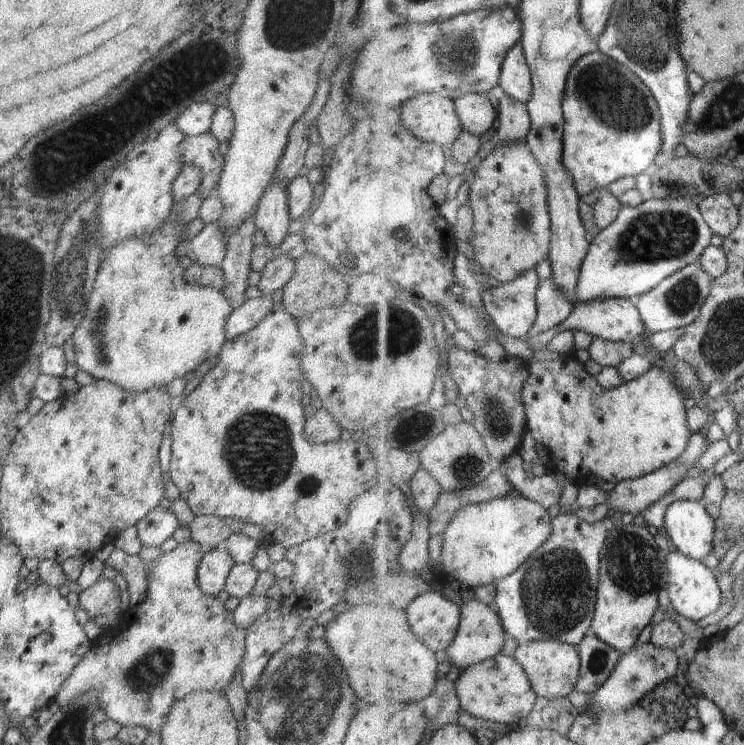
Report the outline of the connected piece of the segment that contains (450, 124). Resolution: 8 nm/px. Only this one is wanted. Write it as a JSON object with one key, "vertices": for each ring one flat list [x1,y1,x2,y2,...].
{"vertices":[[417,94,409,99,403,106,404,124,422,140,437,142,443,147,452,150,453,144,460,138,464,131,462,119,456,108,455,98,442,96,441,94]]}

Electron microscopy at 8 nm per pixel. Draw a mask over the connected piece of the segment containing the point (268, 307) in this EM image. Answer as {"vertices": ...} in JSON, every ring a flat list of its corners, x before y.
{"vertices":[[265,295,260,296,260,298,245,300,232,309,230,316,228,316,226,338,236,340,238,336,246,334,256,324,260,324,260,320,264,320,268,313,271,313,274,309,272,300]]}

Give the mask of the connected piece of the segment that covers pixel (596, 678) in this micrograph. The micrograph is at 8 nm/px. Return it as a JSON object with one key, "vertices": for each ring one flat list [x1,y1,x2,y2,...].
{"vertices":[[592,631,580,643,579,651,582,670,576,691,596,694,610,680,624,653,611,644,606,644]]}

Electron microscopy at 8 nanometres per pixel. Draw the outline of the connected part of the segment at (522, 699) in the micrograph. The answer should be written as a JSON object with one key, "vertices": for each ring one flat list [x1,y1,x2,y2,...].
{"vertices":[[504,653,463,671,457,682,457,694,460,705,468,714,504,725,520,726,535,711,539,699,524,665,515,656]]}

